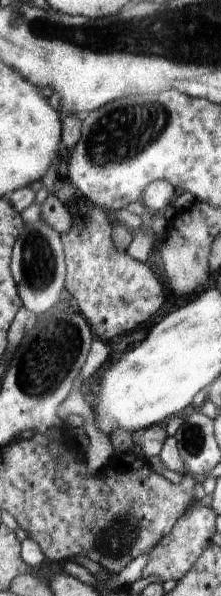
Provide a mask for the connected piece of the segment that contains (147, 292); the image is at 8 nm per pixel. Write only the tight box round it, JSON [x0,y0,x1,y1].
[60,207,165,341]

